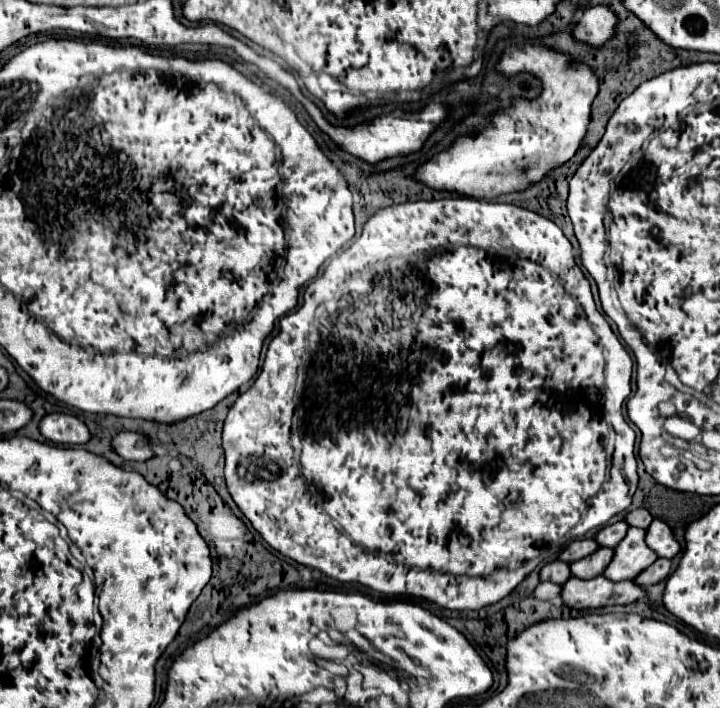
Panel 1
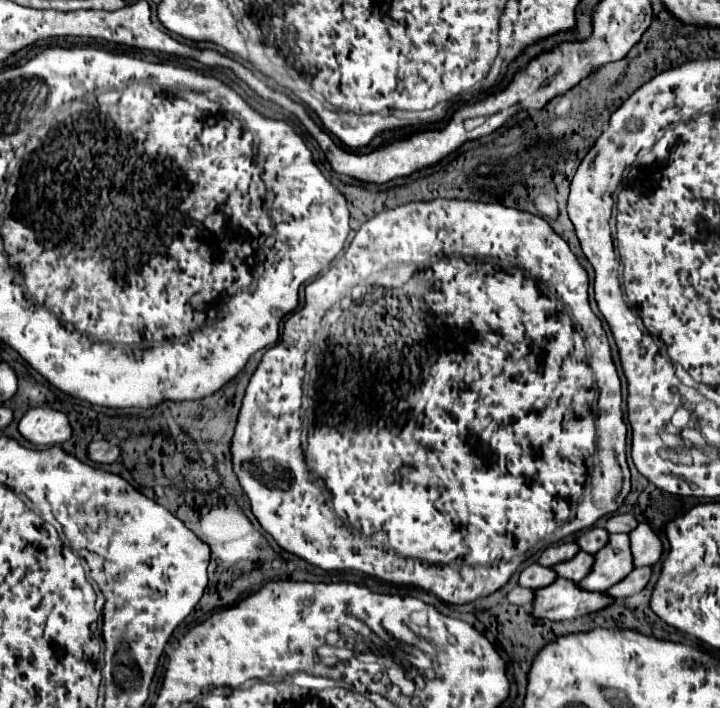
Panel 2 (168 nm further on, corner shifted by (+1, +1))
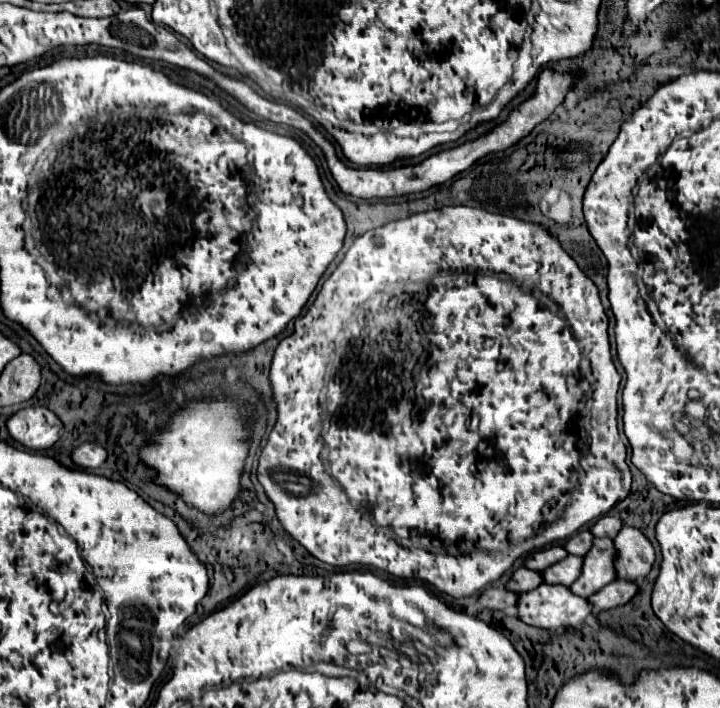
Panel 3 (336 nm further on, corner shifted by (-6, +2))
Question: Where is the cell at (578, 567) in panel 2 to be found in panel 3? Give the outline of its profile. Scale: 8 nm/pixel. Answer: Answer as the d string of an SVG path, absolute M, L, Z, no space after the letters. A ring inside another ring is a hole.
M567 556L559 564L553 564L551 568L545 568L541 572L541 576L547 584L571 586L579 578L579 572L583 572L583 558L581 556Z

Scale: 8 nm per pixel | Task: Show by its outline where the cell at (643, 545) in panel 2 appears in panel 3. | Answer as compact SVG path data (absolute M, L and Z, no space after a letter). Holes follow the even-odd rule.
M625 526L615 538L615 548L615 568L619 578L641 580L651 572L655 562L655 550L649 538L639 528Z

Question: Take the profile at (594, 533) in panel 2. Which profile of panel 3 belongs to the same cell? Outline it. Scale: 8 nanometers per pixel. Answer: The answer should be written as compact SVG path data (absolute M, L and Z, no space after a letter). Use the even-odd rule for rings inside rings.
M585 528L581 532L577 532L571 540L567 540L563 544L563 548L569 552L569 554L575 554L575 556L585 556L589 550L591 550L591 544L593 544L595 536L591 536L591 530Z

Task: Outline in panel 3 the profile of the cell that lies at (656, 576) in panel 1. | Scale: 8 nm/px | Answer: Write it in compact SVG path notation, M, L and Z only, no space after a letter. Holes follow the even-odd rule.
M615 580L589 596L589 602L595 606L595 610L609 610L615 606L627 604L635 594L639 592L639 582L633 580Z

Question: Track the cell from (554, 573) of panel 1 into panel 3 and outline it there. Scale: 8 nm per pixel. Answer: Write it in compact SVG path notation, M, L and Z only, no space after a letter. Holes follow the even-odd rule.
M519 568L519 570L515 570L507 588L517 592L517 594L523 594L523 592L535 590L539 584L543 584L541 572L535 572L535 570L529 570L529 568Z

